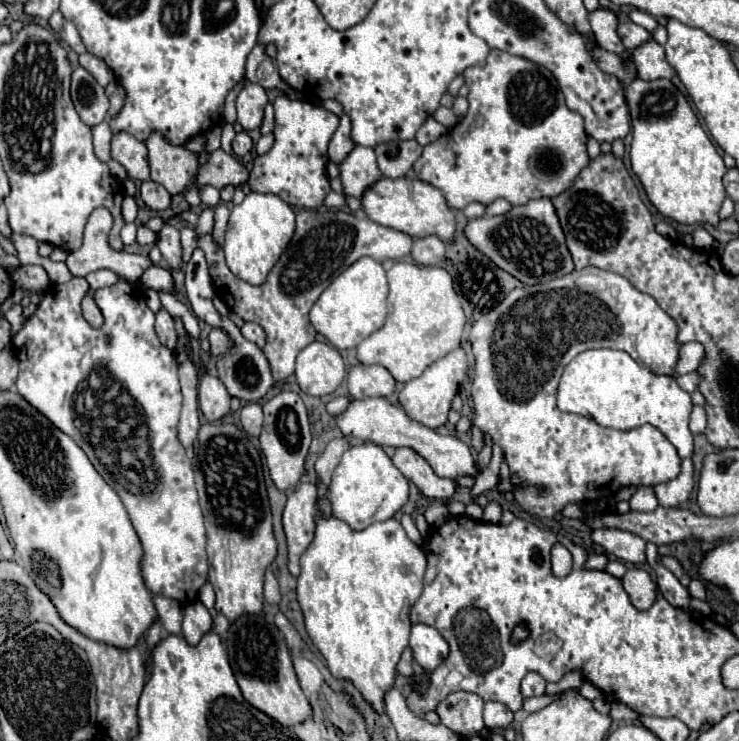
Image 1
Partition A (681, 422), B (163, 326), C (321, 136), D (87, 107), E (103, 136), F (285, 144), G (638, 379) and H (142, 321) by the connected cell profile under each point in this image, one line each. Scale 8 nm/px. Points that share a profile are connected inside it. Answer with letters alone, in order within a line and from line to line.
A G
B
C F
D
E
H

